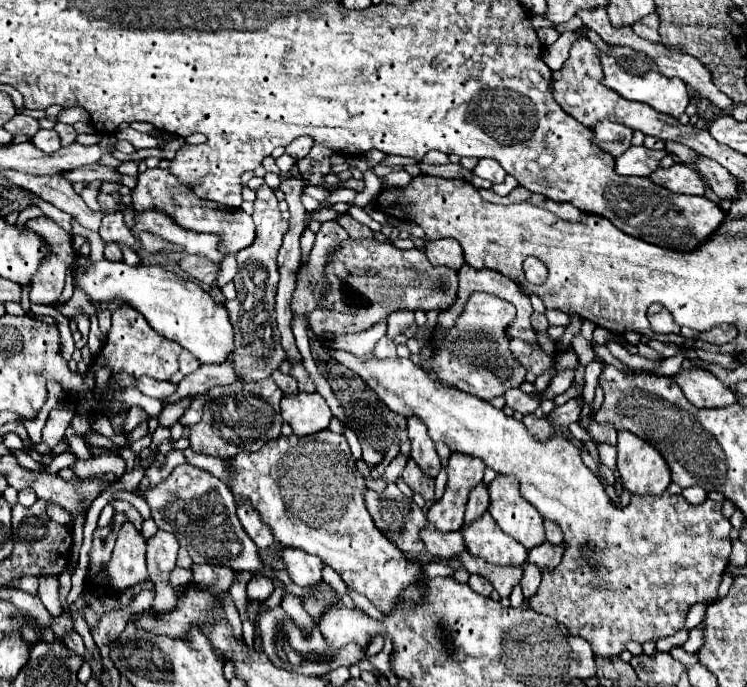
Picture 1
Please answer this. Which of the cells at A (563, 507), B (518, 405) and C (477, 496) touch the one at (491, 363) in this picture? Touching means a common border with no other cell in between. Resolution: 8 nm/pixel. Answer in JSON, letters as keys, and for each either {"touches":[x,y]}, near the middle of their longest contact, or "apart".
{"A":{"touches":[452,385]},"B":{"touches":[510,388]},"C":"apart"}

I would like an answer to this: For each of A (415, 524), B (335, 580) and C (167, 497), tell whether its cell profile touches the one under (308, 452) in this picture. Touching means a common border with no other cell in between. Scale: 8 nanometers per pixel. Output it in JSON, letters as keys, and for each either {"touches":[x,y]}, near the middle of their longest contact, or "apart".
{"A":{"touches":[382,532]},"B":{"touches":[336,572]},"C":{"touches":[231,492]}}

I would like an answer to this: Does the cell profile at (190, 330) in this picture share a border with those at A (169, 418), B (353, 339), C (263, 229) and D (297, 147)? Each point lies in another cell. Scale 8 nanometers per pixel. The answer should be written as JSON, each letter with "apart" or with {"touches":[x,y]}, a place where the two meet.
{"A":"apart","B":"apart","C":{"touches":[232,328]},"D":"apart"}

